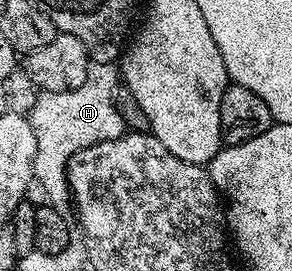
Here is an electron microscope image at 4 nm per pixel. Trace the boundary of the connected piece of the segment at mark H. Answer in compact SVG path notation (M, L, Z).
M90 62L87 81L79 89L63 93L42 91L36 97L33 108L27 111L31 129L35 133L35 161L33 177L43 190L49 194L48 202L53 205L68 204L69 158L83 147L90 147L99 141L117 139L126 134L127 128L119 109L115 105L115 89L119 85L119 71L112 63Z

